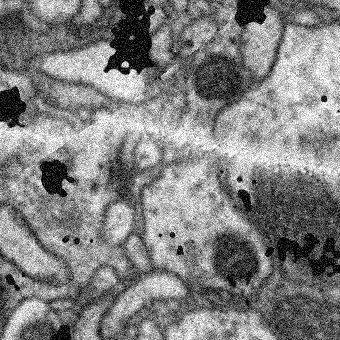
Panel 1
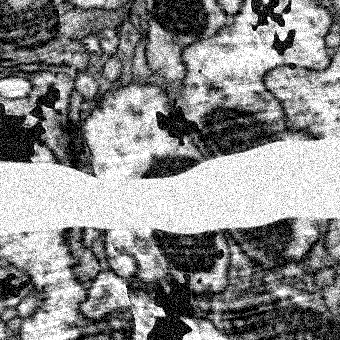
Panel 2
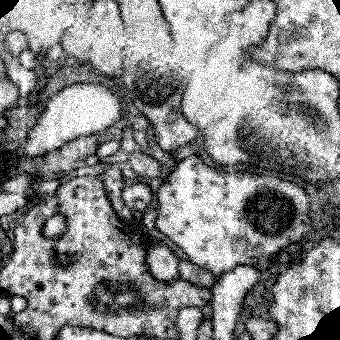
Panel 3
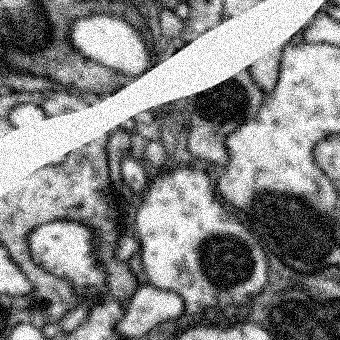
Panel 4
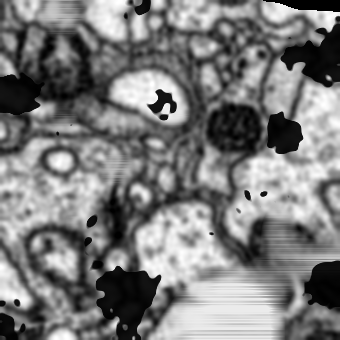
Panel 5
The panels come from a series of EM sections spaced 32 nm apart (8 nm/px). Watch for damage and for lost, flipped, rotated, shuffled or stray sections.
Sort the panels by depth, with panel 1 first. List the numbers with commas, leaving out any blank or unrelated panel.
1, 3, 5, 4, 2

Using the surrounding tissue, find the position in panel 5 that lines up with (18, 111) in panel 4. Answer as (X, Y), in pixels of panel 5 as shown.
(51, 152)

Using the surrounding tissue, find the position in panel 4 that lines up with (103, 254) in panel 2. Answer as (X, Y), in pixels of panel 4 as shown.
(142, 266)

